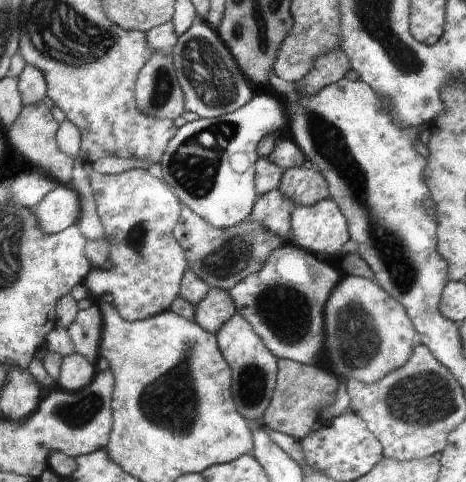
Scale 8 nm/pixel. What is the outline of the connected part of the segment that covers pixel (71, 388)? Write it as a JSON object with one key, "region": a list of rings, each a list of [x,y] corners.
{"region":[[[76,352],[63,357],[62,374],[56,382],[68,392],[76,392],[86,388],[97,372],[96,366]]]}

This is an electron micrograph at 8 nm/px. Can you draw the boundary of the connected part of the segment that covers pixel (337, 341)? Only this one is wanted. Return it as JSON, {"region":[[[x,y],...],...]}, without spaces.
{"region":[[[346,276],[336,284],[325,306],[324,354],[330,358],[332,372],[337,376],[374,384],[408,362],[416,329],[404,306],[375,279]]]}

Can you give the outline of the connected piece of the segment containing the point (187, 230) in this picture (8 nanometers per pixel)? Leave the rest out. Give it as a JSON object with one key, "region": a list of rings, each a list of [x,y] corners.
{"region":[[[182,205],[180,218],[173,230],[176,242],[180,244],[187,260],[187,268],[199,276],[210,288],[229,291],[248,275],[258,272],[268,255],[285,243],[284,238],[268,232],[262,224],[242,220],[236,226],[224,230],[212,228],[186,205]]]}

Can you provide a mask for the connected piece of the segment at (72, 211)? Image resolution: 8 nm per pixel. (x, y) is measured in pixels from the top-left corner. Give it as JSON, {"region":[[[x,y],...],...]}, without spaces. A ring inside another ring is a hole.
{"region":[[[58,185],[32,208],[46,233],[69,230],[80,220],[80,194],[69,185]]]}

